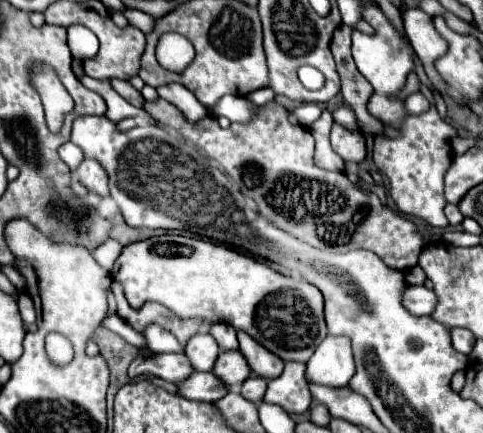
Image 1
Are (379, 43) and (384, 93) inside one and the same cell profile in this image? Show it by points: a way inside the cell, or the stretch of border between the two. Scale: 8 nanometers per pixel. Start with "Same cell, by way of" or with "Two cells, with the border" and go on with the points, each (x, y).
Same cell, by way of (385, 68)

